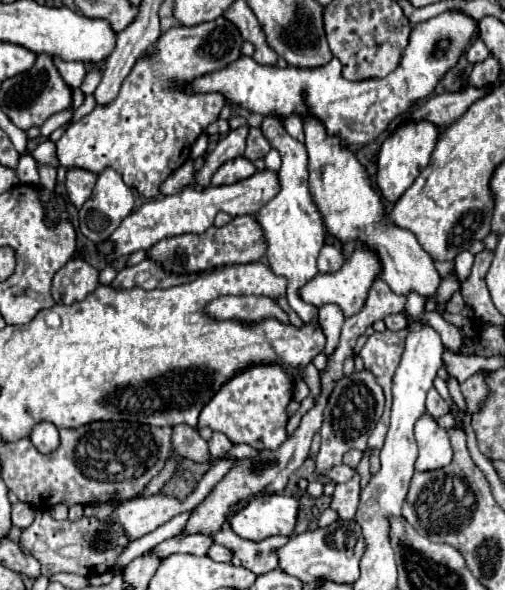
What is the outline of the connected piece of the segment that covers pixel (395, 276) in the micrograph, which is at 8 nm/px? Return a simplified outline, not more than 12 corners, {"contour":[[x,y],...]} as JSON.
{"contour":[[304,117],[310,193],[324,227],[382,261],[398,295],[432,299],[440,275],[392,225],[366,169]]}

